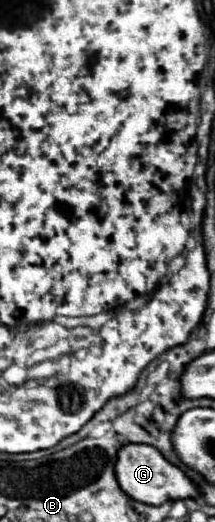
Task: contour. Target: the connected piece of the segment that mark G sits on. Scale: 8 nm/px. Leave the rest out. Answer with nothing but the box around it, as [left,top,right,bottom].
[114,443,198,505]

